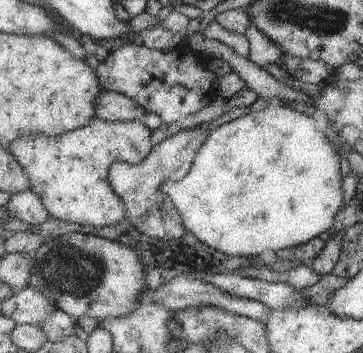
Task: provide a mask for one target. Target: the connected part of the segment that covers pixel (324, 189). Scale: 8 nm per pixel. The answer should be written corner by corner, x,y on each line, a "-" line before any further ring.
273,104
260,111
250,111
237,119
228,121
218,128
210,131
209,138
199,149
197,158
188,175
179,181
169,181
162,187
164,191
181,212
182,220
188,233
192,233
201,243
212,247
214,250
230,255
231,257
251,257
257,258
265,250
287,249
308,243
318,234
324,234
326,228
332,226
336,212
342,206
342,174
340,174
340,156
338,152
330,146
328,138
314,128
314,118
306,116
301,111
288,107
288,105

